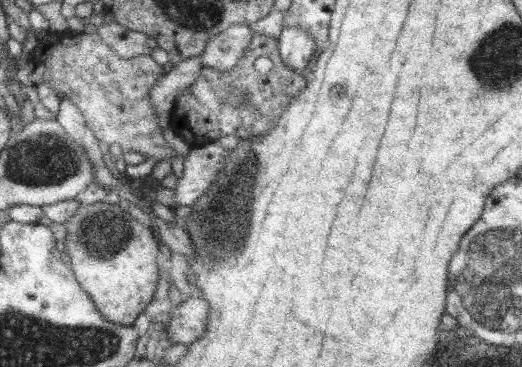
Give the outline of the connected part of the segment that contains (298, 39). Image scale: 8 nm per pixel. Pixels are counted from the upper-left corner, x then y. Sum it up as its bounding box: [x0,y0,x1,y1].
[277,27,318,72]

